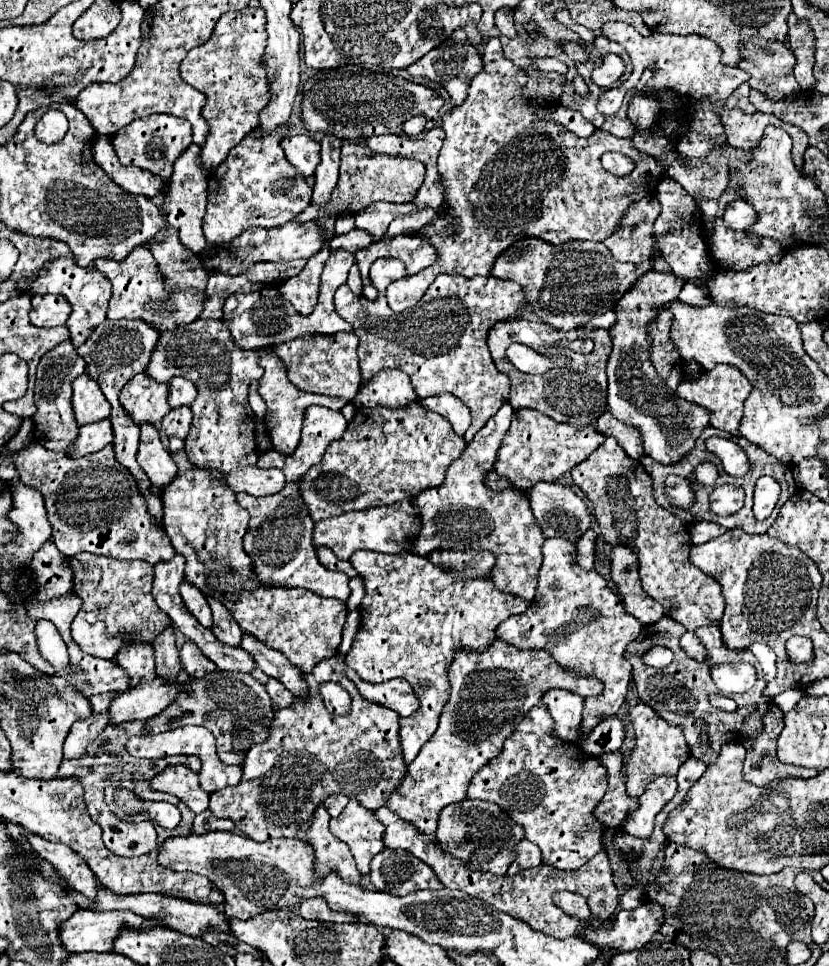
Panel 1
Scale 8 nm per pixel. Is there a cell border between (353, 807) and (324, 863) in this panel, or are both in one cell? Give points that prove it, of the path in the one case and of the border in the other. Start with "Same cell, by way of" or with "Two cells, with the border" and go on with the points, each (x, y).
Two cells, with the border (332, 818), (329, 823), (331, 833), (349, 846), (350, 852), (355, 858), (357, 869), (362, 874)

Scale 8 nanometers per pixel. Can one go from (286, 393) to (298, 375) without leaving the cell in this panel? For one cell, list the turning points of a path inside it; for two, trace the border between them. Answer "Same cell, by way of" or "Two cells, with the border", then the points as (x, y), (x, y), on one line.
Two cells, with the border (272, 349), (273, 353), (277, 355), (278, 360), (282, 362), (289, 381), (295, 387), (307, 393), (328, 395), (330, 398), (346, 399), (348, 402)

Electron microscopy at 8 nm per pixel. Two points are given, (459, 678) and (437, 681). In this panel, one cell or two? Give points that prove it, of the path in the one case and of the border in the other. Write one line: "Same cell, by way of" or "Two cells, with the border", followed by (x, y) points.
Two cells, with the border (442, 709), (443, 705), (445, 705), (447, 699), (449, 698), (450, 683), (448, 678), (448, 672), (450, 664), (453, 662), (454, 652), (456, 651)

